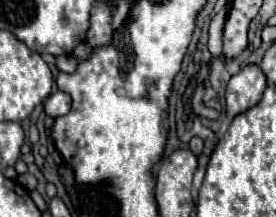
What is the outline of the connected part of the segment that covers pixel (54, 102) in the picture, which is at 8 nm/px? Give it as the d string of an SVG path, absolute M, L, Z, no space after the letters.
M55 92L45 100L45 114L59 118L65 116L71 108L71 96L67 96L65 92Z

